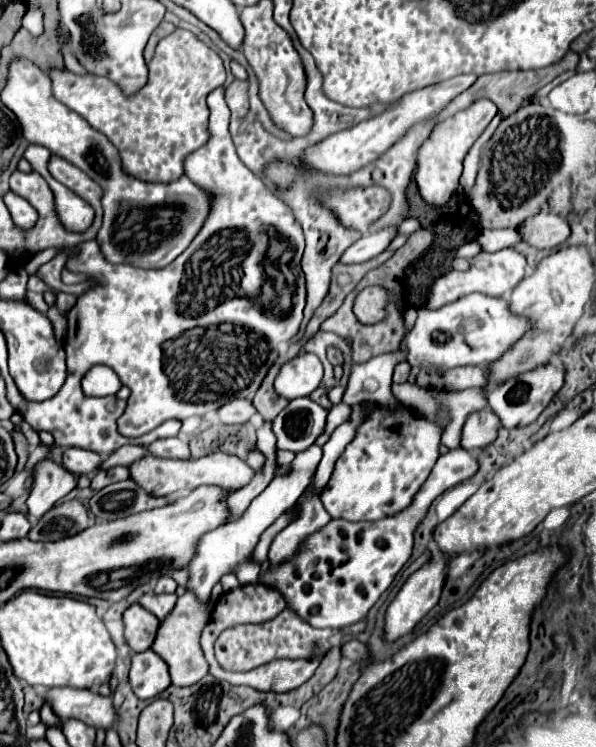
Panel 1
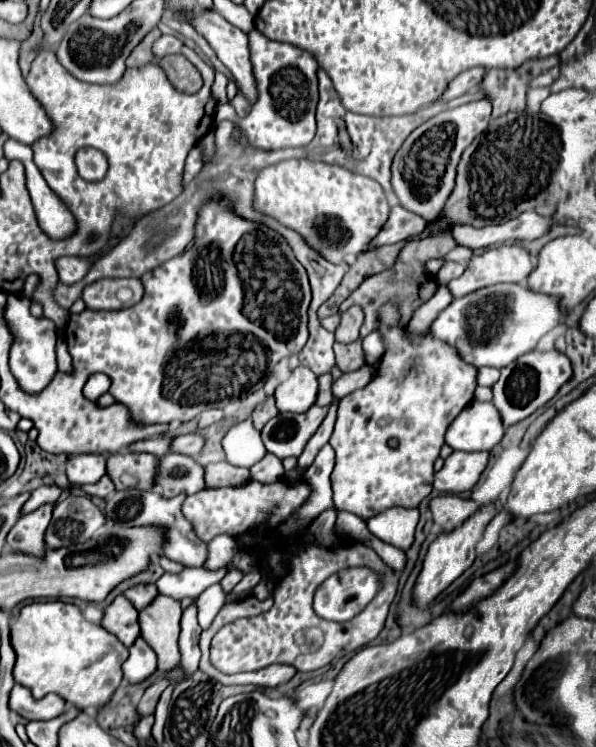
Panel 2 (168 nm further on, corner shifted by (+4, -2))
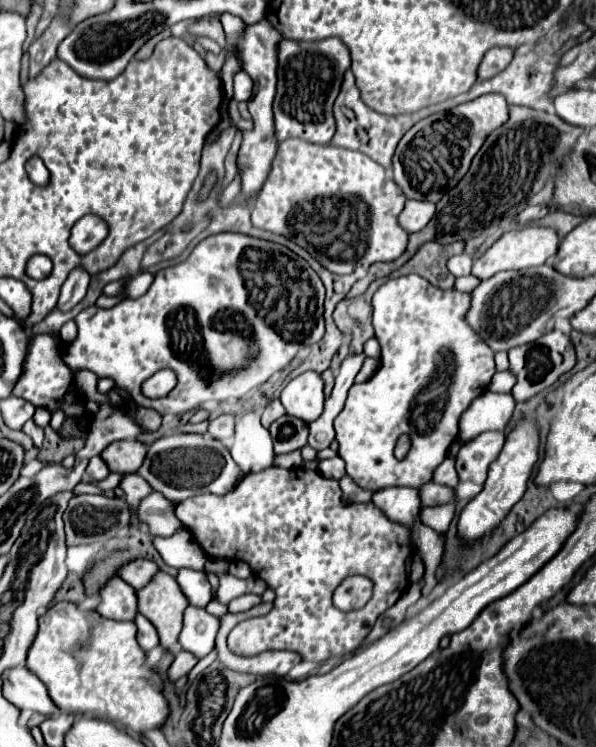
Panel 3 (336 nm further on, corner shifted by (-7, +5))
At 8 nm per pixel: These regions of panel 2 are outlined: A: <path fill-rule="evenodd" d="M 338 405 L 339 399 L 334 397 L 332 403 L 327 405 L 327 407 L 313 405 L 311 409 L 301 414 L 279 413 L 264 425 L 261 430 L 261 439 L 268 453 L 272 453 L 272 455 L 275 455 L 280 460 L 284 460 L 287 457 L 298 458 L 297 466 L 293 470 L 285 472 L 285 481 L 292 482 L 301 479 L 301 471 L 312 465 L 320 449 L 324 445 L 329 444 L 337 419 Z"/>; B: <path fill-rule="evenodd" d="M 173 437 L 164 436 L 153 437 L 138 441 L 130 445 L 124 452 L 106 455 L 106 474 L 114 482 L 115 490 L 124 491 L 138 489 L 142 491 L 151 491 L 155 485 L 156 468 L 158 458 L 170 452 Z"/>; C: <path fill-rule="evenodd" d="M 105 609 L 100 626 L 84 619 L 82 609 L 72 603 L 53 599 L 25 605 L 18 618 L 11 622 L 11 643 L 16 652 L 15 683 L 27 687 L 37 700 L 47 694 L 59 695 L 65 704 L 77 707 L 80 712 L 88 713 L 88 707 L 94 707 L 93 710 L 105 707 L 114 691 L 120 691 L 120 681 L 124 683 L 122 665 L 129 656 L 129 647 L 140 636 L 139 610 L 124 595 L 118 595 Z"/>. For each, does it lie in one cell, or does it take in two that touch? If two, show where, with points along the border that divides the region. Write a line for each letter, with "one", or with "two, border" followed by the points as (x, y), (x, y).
A: two, border (327, 407), (322, 420), (307, 440), (299, 457)
B: two, border (127, 449), (147, 452), (157, 458)
C: two, border (101, 626), (115, 636), (128, 648)

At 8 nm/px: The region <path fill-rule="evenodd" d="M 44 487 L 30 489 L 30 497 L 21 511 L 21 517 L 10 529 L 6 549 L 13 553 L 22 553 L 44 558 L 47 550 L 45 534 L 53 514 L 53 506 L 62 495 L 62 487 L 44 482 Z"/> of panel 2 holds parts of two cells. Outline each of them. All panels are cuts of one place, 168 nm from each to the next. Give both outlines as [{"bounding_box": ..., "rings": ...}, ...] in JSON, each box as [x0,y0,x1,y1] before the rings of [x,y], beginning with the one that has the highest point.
[{"bounding_box":[21,482,65,515],"rings":[[[44,482],[43,484],[44,487],[30,489],[30,497],[28,501],[24,503],[21,515],[28,514],[45,504],[51,504],[55,506],[55,504],[57,504],[58,498],[60,495],[62,495],[62,491],[65,491],[65,489],[62,489],[62,487],[59,487],[57,484],[50,485],[47,482]]]},{"bounding_box":[6,504,53,558],"rings":[[[45,504],[36,510],[21,515],[7,536],[6,549],[13,553],[22,553],[44,558],[47,550],[45,534],[53,514],[53,505]]]}]

